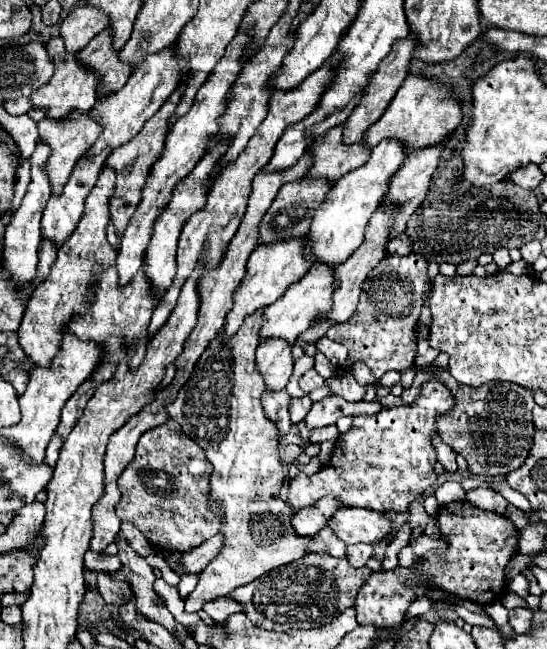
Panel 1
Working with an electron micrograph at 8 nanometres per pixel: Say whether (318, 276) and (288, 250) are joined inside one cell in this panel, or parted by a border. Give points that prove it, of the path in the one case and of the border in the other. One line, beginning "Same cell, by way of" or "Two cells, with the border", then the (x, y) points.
Two cells, with the border (263, 309), (282, 298), (283, 293), (286, 293), (286, 290), (292, 284), (299, 282), (306, 275), (306, 272), (310, 271), (313, 263)

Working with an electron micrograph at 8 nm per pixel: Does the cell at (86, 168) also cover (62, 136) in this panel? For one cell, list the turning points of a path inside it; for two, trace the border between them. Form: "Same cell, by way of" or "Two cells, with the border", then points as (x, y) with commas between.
Two cells, with the border (51, 196), (58, 197), (62, 195), (64, 186), (70, 179), (76, 164), (80, 161), (80, 158), (87, 155)

